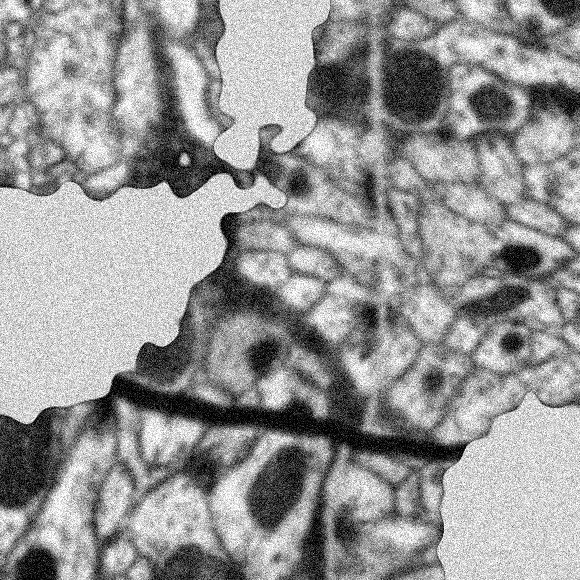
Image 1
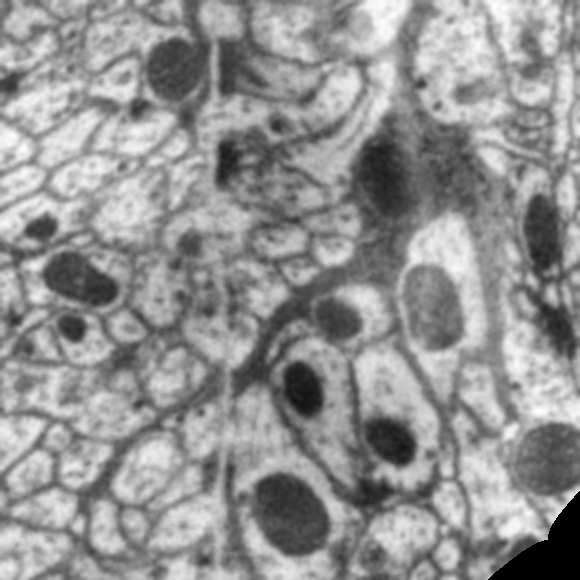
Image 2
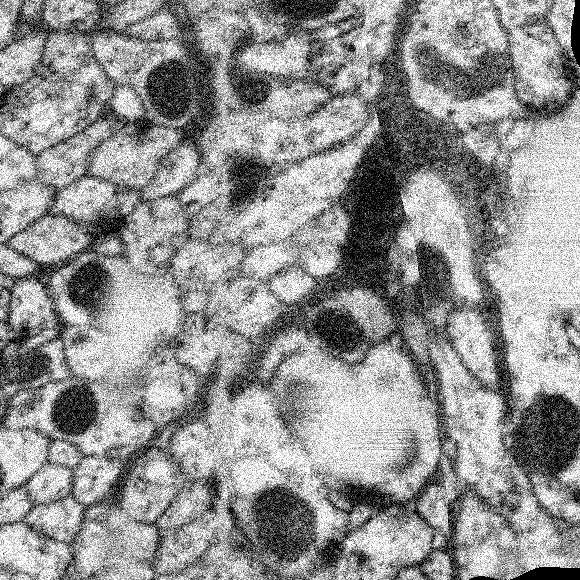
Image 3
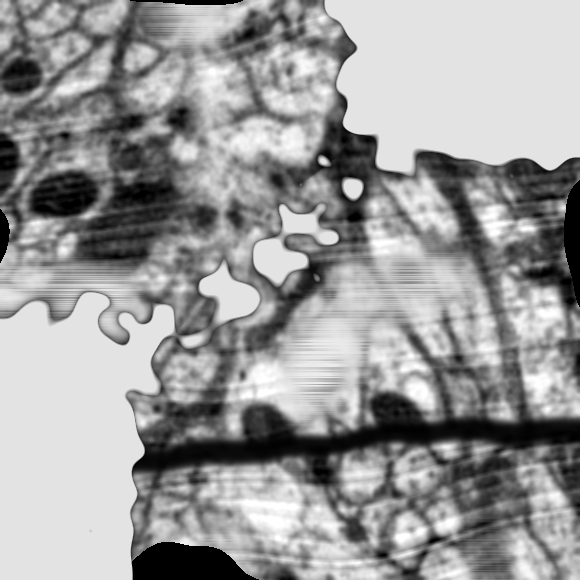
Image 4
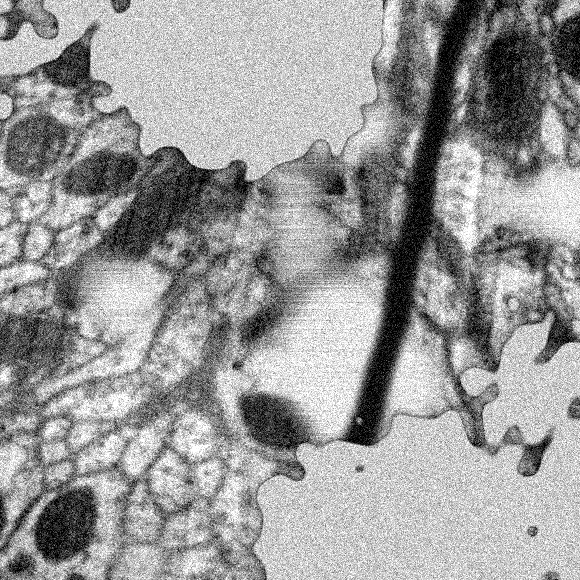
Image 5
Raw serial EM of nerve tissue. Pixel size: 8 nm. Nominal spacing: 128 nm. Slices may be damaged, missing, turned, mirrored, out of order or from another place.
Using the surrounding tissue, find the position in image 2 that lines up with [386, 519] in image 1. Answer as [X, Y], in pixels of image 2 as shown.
[157, 551]

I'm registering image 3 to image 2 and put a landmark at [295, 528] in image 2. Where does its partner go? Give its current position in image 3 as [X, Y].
[288, 538]

